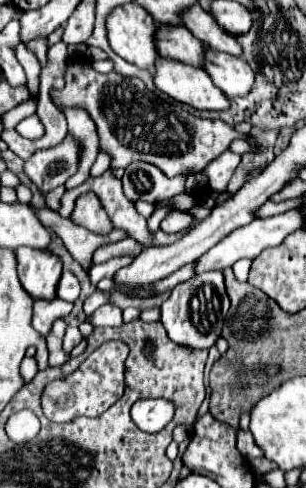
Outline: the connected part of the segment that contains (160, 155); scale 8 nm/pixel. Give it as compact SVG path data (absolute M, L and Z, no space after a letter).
M70 57L68 69L66 69L66 87L62 91L52 89L52 99L58 107L84 107L90 117L94 119L100 135L100 149L108 151L112 155L112 169L116 167L128 167L132 161L146 161L156 165L164 175L176 177L176 175L196 175L202 173L204 167L214 161L218 155L230 149L230 143L234 139L250 139L250 133L238 133L234 127L224 123L222 119L202 119L198 115L192 115L182 107L182 103L164 103L160 101L152 91L146 89L146 85L140 79L134 77L122 77L118 73L96 73L88 67L88 61L84 57Z

